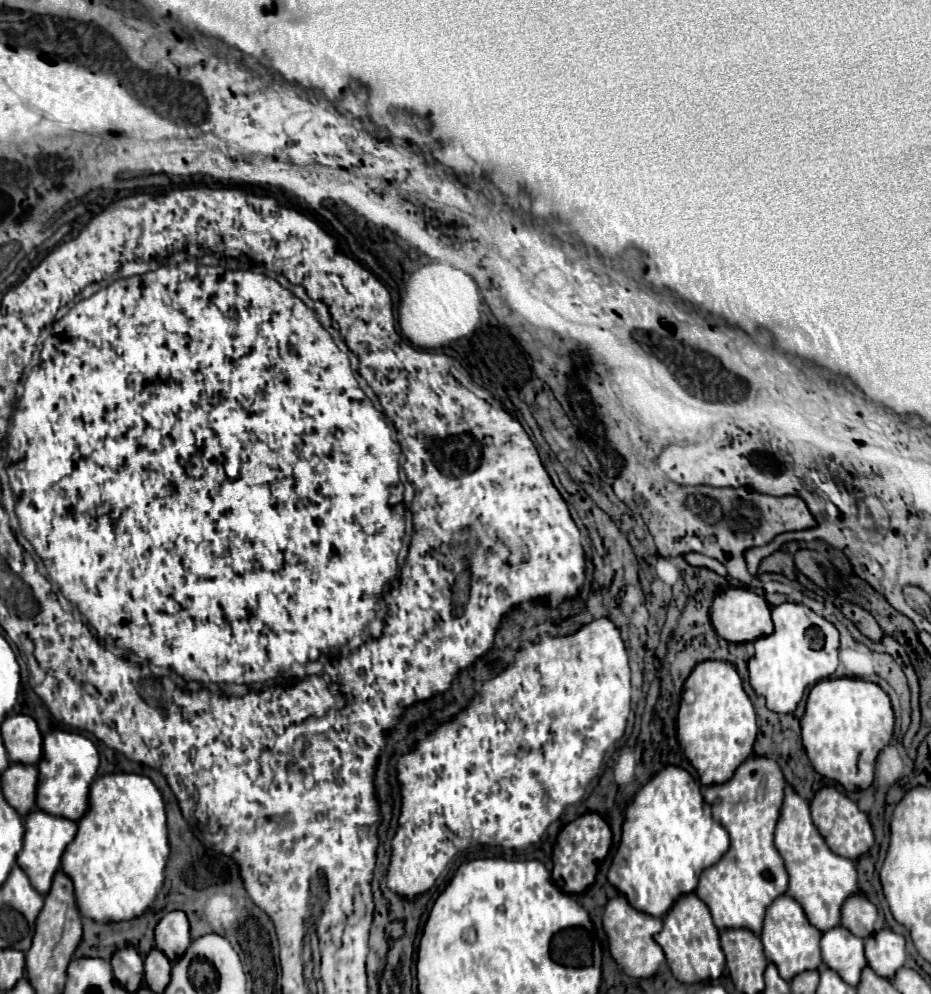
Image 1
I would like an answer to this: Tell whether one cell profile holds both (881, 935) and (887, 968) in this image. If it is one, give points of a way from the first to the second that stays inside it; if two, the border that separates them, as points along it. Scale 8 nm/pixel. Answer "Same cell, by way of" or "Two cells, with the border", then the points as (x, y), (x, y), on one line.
Same cell, by way of (895, 960)

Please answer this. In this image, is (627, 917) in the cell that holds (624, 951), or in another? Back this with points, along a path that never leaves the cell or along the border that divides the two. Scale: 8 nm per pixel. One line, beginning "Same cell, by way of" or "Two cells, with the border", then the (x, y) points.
Same cell, by way of (620, 932)

